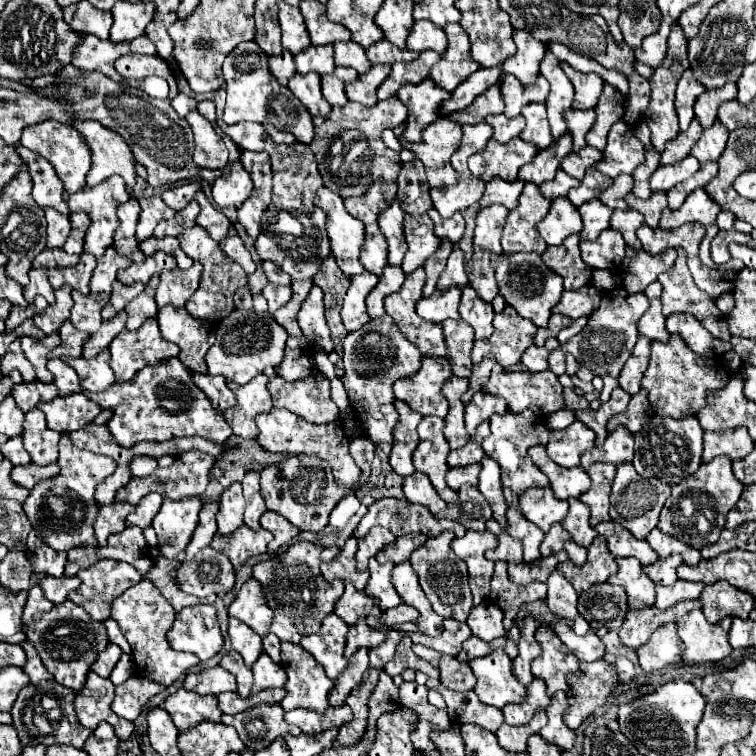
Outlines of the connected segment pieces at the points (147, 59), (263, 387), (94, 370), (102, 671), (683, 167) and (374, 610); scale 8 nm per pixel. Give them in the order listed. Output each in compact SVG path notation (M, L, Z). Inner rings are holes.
M123 55L115 61L115 69L119 71L119 75L123 77L133 77L133 79L143 79L147 75L161 75L163 79L169 81L169 87L173 91L177 91L177 81L171 73L171 69L167 67L165 59L161 59L159 55Z
M259 373L251 383L237 385L233 381L227 381L229 389L235 393L237 405L225 409L225 419L235 435L243 439L255 439L259 435L259 429L255 425L257 413L271 409L271 395L267 389L269 377L265 373Z
M103 349L93 359L65 357L65 361L67 361L67 365L71 365L77 371L81 389L85 389L89 393L101 393L115 383L113 371L109 367L109 351L107 349Z
M109 643L107 645L107 649L99 655L99 659L91 665L91 671L95 671L99 677L109 677L109 673L111 673L111 669L115 667L115 663L119 661L119 657L121 657L121 647L119 645L113 645L113 643Z
M687 155L685 159L681 159L679 163L673 165L661 165L653 175L651 175L651 189L653 191L669 191L671 187L675 187L677 183L685 181L687 177L691 177L695 171L699 169L699 161L691 155Z
M345 581L345 591L335 603L335 613L351 625L359 617L367 617L367 615L379 617L381 609L379 609L379 599L367 595L365 591L355 589L351 581Z

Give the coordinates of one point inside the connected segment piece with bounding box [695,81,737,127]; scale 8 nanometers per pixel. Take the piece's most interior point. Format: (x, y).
(706, 106)

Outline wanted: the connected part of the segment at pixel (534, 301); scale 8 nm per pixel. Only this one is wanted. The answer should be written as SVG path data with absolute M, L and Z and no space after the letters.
M515 253L511 257L491 255L491 259L495 263L495 277L497 277L499 291L505 297L507 305L511 305L521 317L531 319L537 327L547 327L551 309L561 299L563 279L559 279L559 275L551 275L551 271L543 267L541 255L535 253Z

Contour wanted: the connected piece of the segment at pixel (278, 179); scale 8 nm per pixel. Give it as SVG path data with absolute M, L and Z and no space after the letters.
M221 109L217 111L217 125L225 131L225 135L229 135L229 139L241 147L241 149L249 149L249 151L267 151L271 155L271 165L273 165L273 207L269 209L269 219L267 223L263 223L263 229L255 241L255 249L259 253L261 259L273 261L277 267L281 267L283 271L287 271L287 275L291 275L293 279L293 297L289 303L285 303L279 311L273 313L275 321L281 323L281 327L287 329L289 339L287 339L287 351L285 351L285 359L283 363L275 369L277 375L281 375L285 381L299 381L303 377L307 377L313 371L313 365L307 357L309 351L309 343L303 335L303 331L297 325L297 313L301 309L301 303L305 301L305 297L309 295L311 287L313 287L313 275L319 271L321 261L331 253L331 245L327 239L327 231L325 231L325 217L323 209L315 207L313 199L315 199L315 191L323 185L321 175L317 171L317 163L315 157L311 153L311 149L303 143L293 143L293 145L279 145L275 143L267 131L263 129L261 123L237 123L237 125L225 125L223 117L221 117Z

